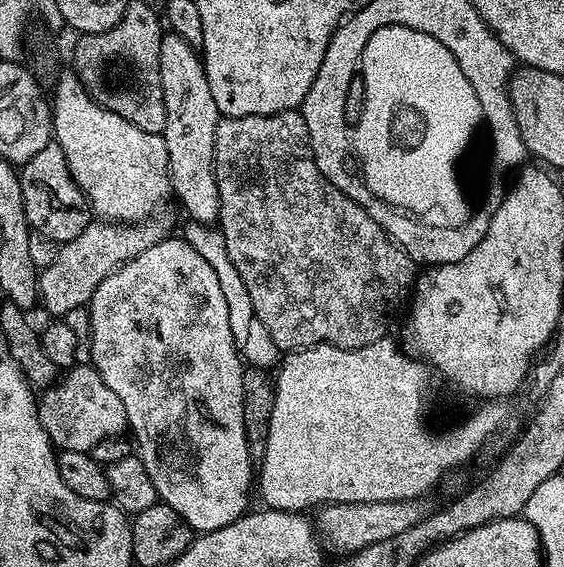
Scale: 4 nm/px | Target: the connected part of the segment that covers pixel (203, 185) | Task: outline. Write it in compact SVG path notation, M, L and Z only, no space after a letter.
M173 34L163 35L160 42L160 86L164 86L164 135L168 146L173 195L178 195L190 220L213 225L222 204L214 181L214 147L220 113L212 98L212 90L208 90L206 67L202 65L195 45Z

